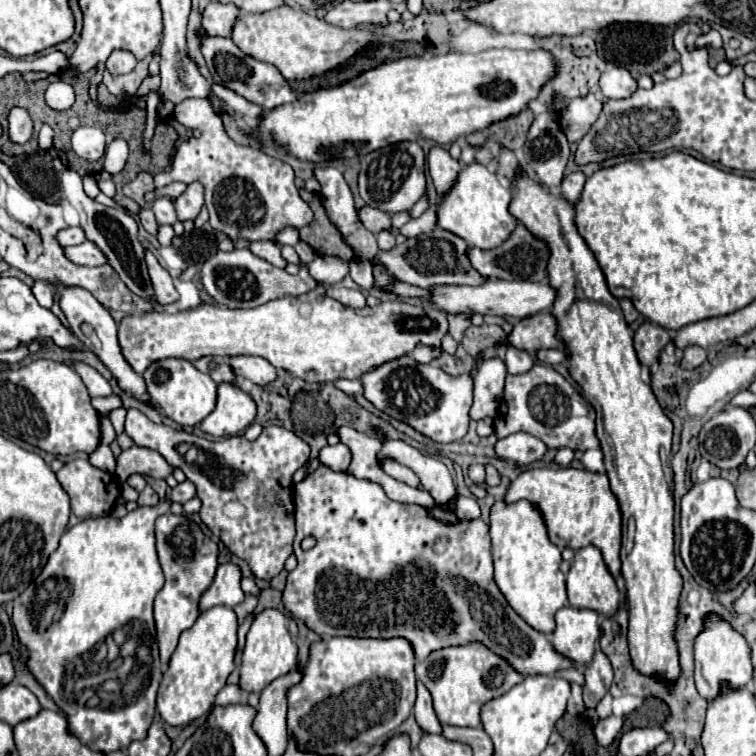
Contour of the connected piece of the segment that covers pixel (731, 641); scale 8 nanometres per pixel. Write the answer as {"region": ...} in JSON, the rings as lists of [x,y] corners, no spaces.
{"region":[[[708,613],[704,617],[704,627],[694,639],[694,659],[696,659],[696,689],[704,699],[718,697],[720,681],[732,681],[732,687],[744,687],[752,677],[752,663],[750,663],[750,649],[746,639],[720,615]]]}

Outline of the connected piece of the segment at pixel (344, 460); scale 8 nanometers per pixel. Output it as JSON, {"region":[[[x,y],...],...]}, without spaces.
{"region":[[[342,443],[326,445],[320,451],[320,463],[328,465],[330,469],[336,469],[336,471],[346,471],[350,465],[350,449]]]}

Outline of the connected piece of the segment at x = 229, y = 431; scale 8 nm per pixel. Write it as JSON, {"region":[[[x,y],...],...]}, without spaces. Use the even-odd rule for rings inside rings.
{"region":[[[222,383],[218,387],[216,409],[200,423],[200,429],[214,437],[230,437],[244,431],[256,415],[252,397],[236,385]]]}

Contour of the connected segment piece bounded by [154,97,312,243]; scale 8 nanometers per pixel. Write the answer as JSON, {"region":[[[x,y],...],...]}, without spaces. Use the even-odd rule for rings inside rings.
{"region":[[[212,97],[186,99],[176,105],[174,119],[184,127],[194,127],[202,135],[184,141],[172,159],[172,167],[154,177],[158,189],[172,181],[190,185],[192,181],[202,183],[204,201],[210,213],[208,223],[212,229],[228,235],[230,239],[246,241],[274,241],[276,235],[286,229],[302,229],[312,223],[312,209],[298,195],[294,185],[294,171],[288,163],[266,155],[260,149],[234,143],[222,127],[222,119],[216,113]]]}

